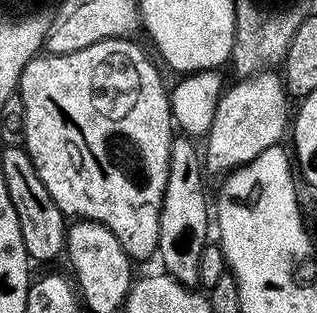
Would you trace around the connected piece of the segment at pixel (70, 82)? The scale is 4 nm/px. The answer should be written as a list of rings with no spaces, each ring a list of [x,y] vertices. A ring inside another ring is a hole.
[[[131,38],[102,40],[93,46],[85,46],[85,50],[77,50],[73,54],[61,54],[60,56],[37,54],[27,63],[21,74],[17,95],[23,103],[22,143],[32,158],[33,166],[36,167],[41,182],[45,184],[49,194],[52,195],[53,202],[60,207],[67,218],[76,216],[85,220],[98,220],[118,238],[127,255],[139,261],[145,259],[146,256],[152,255],[154,257],[159,247],[159,219],[161,218],[166,182],[170,172],[173,117],[168,85],[163,85],[158,70],[147,61],[146,54],[134,44],[135,42]]]

